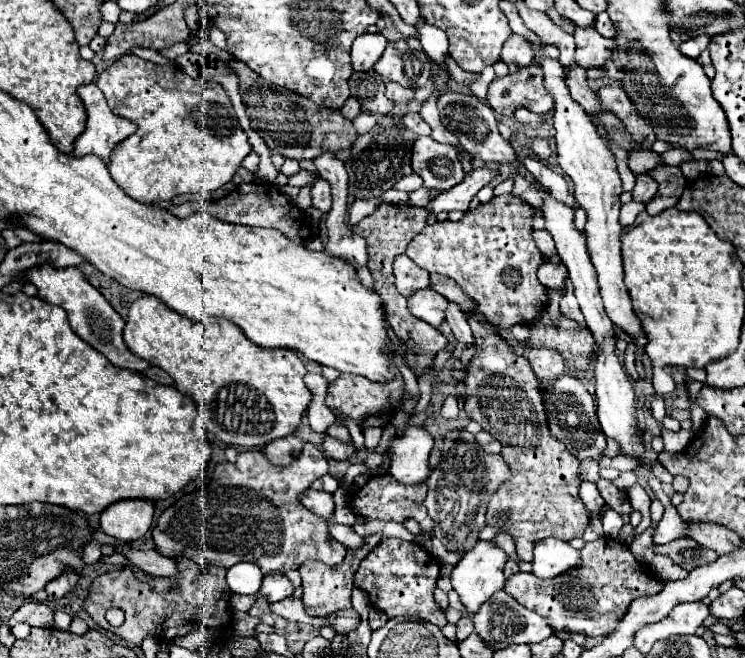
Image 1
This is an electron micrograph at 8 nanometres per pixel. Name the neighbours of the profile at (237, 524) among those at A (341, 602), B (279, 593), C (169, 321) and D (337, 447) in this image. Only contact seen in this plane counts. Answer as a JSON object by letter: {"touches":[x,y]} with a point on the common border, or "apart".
{"A":{"touches":[324,562]},"B":{"touches":[274,572]},"C":{"touches":[250,447]},"D":{"touches":[325,454]}}

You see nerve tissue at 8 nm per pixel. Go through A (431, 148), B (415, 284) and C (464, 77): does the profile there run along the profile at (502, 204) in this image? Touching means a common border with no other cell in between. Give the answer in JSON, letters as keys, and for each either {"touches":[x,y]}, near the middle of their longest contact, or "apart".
{"A":"apart","B":{"touches":[416,264]},"C":"apart"}

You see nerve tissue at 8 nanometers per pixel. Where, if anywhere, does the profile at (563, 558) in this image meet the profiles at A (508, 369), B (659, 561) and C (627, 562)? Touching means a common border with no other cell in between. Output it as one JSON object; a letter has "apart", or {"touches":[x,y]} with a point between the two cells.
{"A":{"touches":[546,538]},"B":"apart","C":{"touches":[563,573]}}

